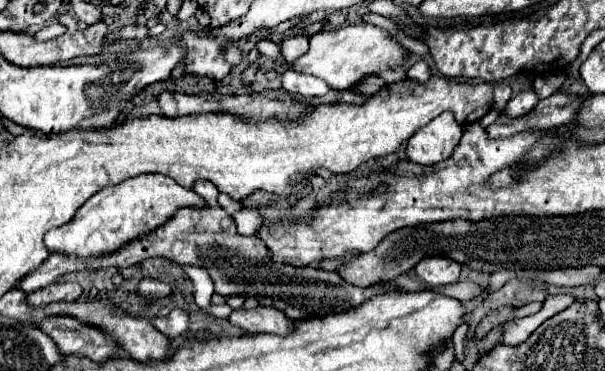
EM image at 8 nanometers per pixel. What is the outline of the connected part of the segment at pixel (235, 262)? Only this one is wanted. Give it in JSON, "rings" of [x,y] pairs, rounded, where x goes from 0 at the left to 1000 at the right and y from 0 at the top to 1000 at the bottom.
{"rings":[[[327,488],[321,515],[344,547],[344,569],[324,569],[321,558],[304,558],[304,569],[294,569],[271,612],[258,612],[251,633],[238,633],[238,644],[228,644],[225,655],[212,655],[212,666],[198,666],[198,677],[185,677],[185,687],[175,687],[172,698],[159,698],[159,709],[126,709],[126,698],[106,698],[106,687],[86,687],[79,704],[73,704],[56,736],[40,747],[30,774],[36,774],[40,790],[53,790],[66,774],[76,774],[89,757],[96,757],[109,736],[129,736],[129,730],[159,730],[175,720],[218,720],[225,709],[235,709],[248,693],[274,693],[298,714],[327,714],[340,720],[357,790],[374,801],[387,790],[407,790],[410,801],[423,801],[430,822],[446,822],[463,833],[479,860],[516,860],[532,854],[539,844],[569,838],[585,822],[595,822],[605,811],[602,774],[582,774],[579,763],[569,763],[555,730],[529,730],[519,720],[483,720],[469,709],[453,709],[443,698],[443,671],[436,650],[430,650],[423,633],[400,639],[390,628],[387,590],[360,553],[360,515],[350,504],[347,488]]]}

